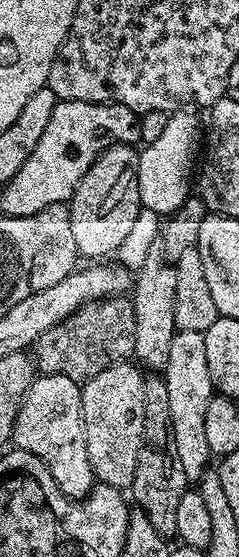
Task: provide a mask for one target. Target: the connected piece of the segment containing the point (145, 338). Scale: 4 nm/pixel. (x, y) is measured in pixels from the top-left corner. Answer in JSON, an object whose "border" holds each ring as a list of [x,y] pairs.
{"border":[[[156,241],[153,249],[149,249],[149,257],[145,257],[145,265],[134,272],[133,290],[129,298],[133,305],[133,317],[137,317],[134,358],[138,366],[148,372],[166,372],[169,365],[169,344],[176,333],[177,273],[172,260],[165,257],[162,242]]]}

